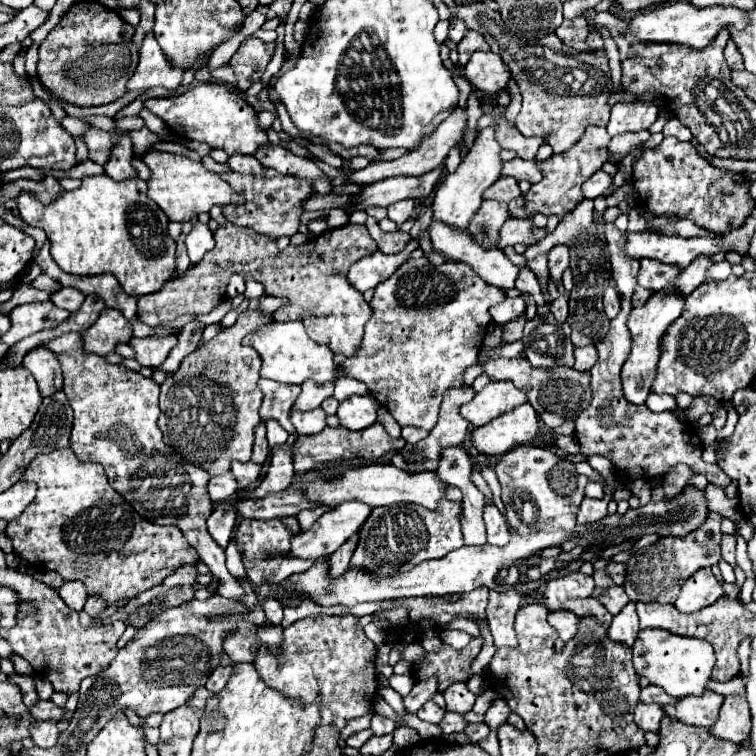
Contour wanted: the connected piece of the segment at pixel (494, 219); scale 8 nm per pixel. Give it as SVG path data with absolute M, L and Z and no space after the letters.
M484 201L474 219L470 221L468 231L484 249L488 249L498 241L498 229L508 217L508 205L502 205L498 201Z

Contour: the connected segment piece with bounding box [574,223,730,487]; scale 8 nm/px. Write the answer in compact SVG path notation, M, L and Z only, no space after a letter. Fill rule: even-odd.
M606 223L606 241L610 249L610 265L612 265L612 277L616 281L616 287L622 297L622 311L616 319L610 321L608 335L604 341L596 345L598 349L598 361L590 369L590 387L592 387L592 401L590 405L580 413L576 419L574 435L580 441L580 451L584 455L602 455L608 457L620 471L626 471L632 477L640 477L644 481L652 481L656 475L664 477L670 467L676 463L686 463L694 469L694 473L704 473L710 483L716 485L730 485L730 477L722 473L718 465L706 465L702 461L704 445L700 437L696 435L694 425L688 421L680 421L672 411L664 413L652 413L648 407L636 407L628 403L622 395L622 383L620 383L620 369L630 353L630 331L626 327L626 321L632 311L632 293L638 285L638 269L640 261L626 257L622 253L622 245L626 241L626 233L618 231L612 223Z

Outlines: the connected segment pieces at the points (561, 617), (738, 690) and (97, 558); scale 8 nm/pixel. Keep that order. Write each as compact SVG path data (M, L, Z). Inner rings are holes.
M572 611L550 613L550 615L548 615L548 621L550 621L550 625L558 631L558 635L560 635L562 641L570 641L570 639L578 633L580 619L578 619L578 615L574 615Z
M740 675L734 677L732 681L726 681L726 683L710 681L708 689L714 691L714 693L720 693L720 695L742 695L744 693L744 681L742 681Z
M70 447L34 457L34 461L30 461L24 469L22 479L36 481L38 493L20 519L14 521L14 527L12 523L6 527L6 537L12 541L14 553L34 567L58 571L66 581L82 581L88 595L100 597L106 601L106 607L112 607L122 599L136 597L138 593L162 583L162 579L176 567L198 561L196 549L190 547L178 527L160 527L142 519L132 505L110 487L102 465L82 463Z

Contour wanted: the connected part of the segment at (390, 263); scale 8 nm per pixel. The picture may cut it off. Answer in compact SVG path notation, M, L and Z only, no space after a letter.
M410 239L408 247L396 255L386 255L386 253L372 253L370 257L360 259L358 263L354 263L348 271L348 281L352 287L356 287L358 291L368 291L374 289L380 281L386 281L398 265L402 265L402 261L406 261L410 257L410 253L420 247L420 243L416 239Z

